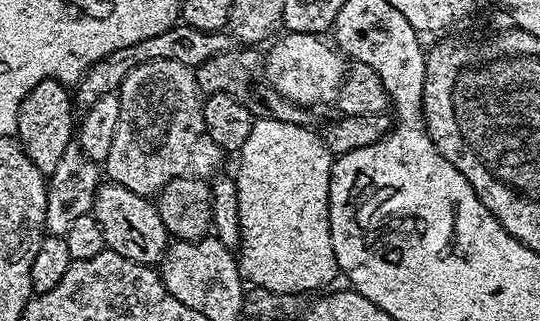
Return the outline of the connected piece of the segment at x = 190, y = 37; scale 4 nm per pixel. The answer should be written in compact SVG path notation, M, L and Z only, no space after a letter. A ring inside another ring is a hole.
M185 23L173 25L168 31L160 31L160 35L152 35L152 39L132 43L132 47L112 51L112 55L104 55L104 59L92 63L92 67L88 67L85 75L78 80L78 84L72 93L73 100L79 106L89 107L92 103L96 103L96 99L104 99L104 95L117 93L124 83L128 71L140 67L140 63L145 61L172 59L176 63L197 67L204 64L208 59L225 53L231 48L231 45L231 38L225 32L209 33L208 31L200 31L196 27Z

